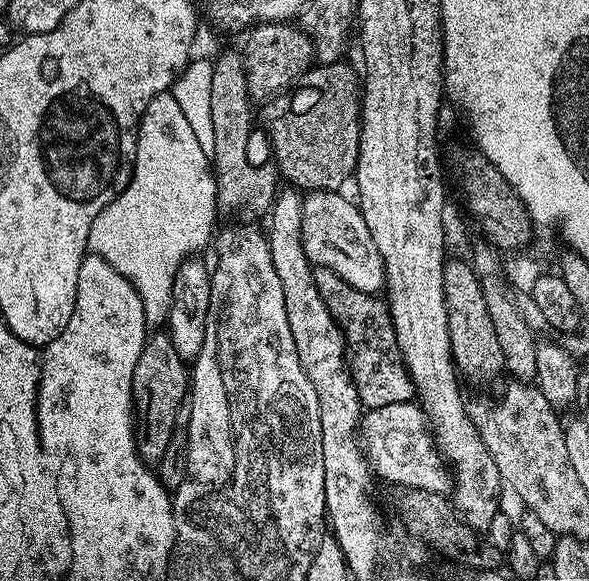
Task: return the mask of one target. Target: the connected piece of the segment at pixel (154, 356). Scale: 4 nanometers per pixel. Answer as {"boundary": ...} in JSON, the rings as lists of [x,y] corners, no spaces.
{"boundary":[[[148,334],[147,344],[141,349],[141,357],[137,357],[137,369],[133,369],[133,389],[131,390],[131,406],[135,413],[135,444],[139,455],[148,465],[158,464],[169,445],[169,437],[173,437],[173,429],[177,421],[177,409],[189,395],[189,367],[173,349],[170,334]]]}

